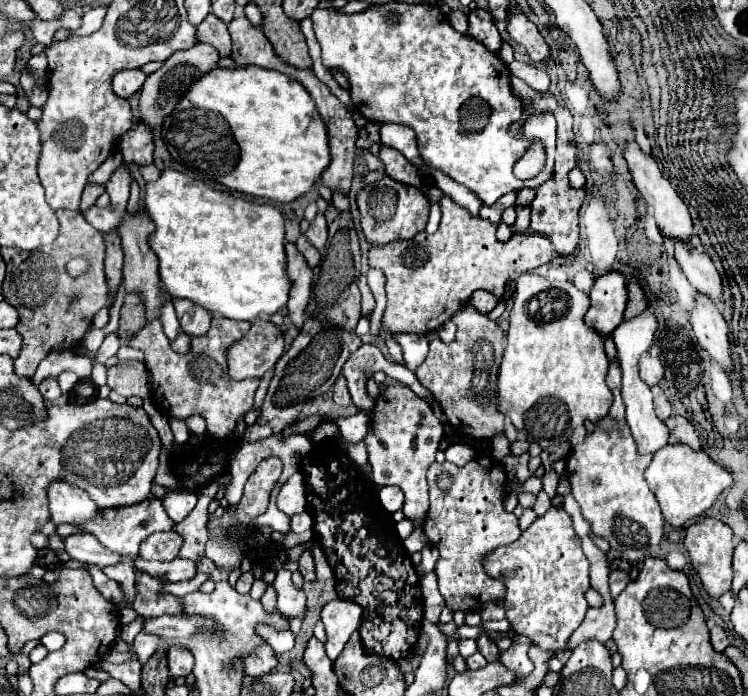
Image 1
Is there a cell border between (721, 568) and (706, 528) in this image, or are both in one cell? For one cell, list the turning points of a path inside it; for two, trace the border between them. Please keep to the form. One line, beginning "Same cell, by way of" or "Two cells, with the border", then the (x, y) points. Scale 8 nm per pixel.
Same cell, by way of (716, 551)

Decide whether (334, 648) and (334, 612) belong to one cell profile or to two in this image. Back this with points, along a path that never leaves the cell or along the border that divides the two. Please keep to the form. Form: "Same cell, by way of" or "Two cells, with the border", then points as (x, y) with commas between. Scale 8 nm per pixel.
Same cell, by way of (339, 637)

